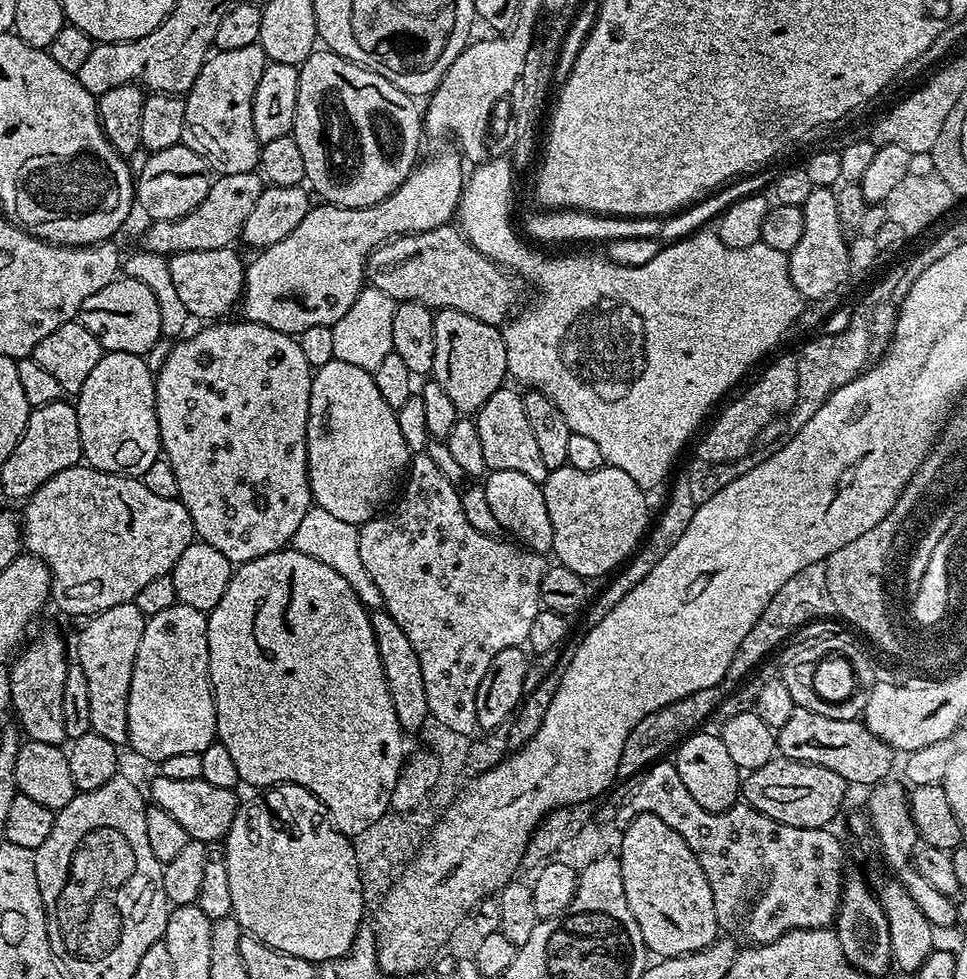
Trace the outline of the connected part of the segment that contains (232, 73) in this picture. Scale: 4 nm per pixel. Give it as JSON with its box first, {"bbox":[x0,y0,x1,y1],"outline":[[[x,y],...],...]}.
{"bbox":[182,43,265,176],"outline":[[[259,43],[242,46],[242,50],[217,51],[204,61],[194,86],[186,94],[182,142],[207,160],[213,173],[233,176],[259,169],[261,142],[254,134],[252,103],[265,63]]]}

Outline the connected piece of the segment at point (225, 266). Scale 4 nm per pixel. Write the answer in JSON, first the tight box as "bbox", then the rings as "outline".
{"bbox":[167,247,245,322],"outline":[[[235,247],[218,250],[190,250],[176,252],[167,257],[170,280],[174,282],[174,290],[178,290],[178,298],[182,306],[186,306],[189,317],[193,321],[216,322],[232,307],[241,303],[244,295],[245,261],[240,261]]]}

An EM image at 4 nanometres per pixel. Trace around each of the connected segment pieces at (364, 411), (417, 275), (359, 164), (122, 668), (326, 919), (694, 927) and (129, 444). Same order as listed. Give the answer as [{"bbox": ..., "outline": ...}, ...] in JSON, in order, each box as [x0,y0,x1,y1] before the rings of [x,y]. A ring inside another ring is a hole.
[{"bbox":[308,358,410,524],"outline":[[[335,358],[315,369],[308,411],[308,481],[315,507],[334,514],[334,518],[342,518],[342,522],[365,524],[385,507],[383,504],[388,499],[393,499],[409,464],[410,453],[398,427],[396,409],[378,394],[371,372],[343,358]]]},{"bbox":[366,223,526,326],"outline":[[[451,223],[380,244],[366,261],[366,280],[371,287],[382,290],[382,294],[390,294],[394,301],[413,300],[433,310],[458,310],[497,326],[503,325],[521,307],[520,299],[526,289],[521,277],[486,258]]]},{"bbox":[291,50,422,208],"outline":[[[314,50],[299,65],[298,106],[291,135],[298,142],[306,162],[306,180],[321,201],[340,208],[369,208],[382,202],[414,171],[420,152],[422,108],[394,82],[386,82],[382,74],[374,74],[360,64],[342,58],[336,52]]]},{"bbox":[74,602,145,746],"outline":[[[135,602],[110,606],[83,621],[84,629],[76,640],[74,660],[86,674],[90,693],[90,726],[92,731],[117,746],[128,744],[128,703],[130,678],[134,678],[134,658],[138,658],[138,642],[142,642],[145,616]]]},{"bbox":[222,784,366,962],"outline":[[[278,784],[274,788],[263,789],[249,804],[241,803],[237,807],[236,817],[222,847],[226,870],[230,874],[232,915],[236,917],[236,921],[240,923],[241,929],[247,935],[257,936],[259,940],[266,942],[266,946],[270,946],[274,950],[282,950],[286,954],[294,954],[298,958],[313,962],[335,962],[347,954],[348,947],[354,942],[355,932],[360,928],[366,916],[358,858],[349,837],[342,835],[332,825],[332,821],[328,819],[328,812],[324,809],[324,804],[316,795],[297,784]]]},{"bbox":[618,814,718,957],"outline":[[[654,814],[636,816],[634,822],[630,822],[622,830],[618,859],[630,914],[634,914],[634,922],[638,922],[638,930],[642,930],[644,945],[653,957],[690,954],[702,951],[714,943],[718,937],[714,894],[710,894],[710,882],[706,882],[706,874],[702,874],[702,866],[698,866],[694,850],[686,846],[678,830],[670,830],[670,826],[666,826],[666,822],[662,822],[662,818]]]},{"bbox":[75,352,161,478],"outline":[[[104,352],[98,366],[82,382],[82,390],[75,393],[80,451],[87,467],[140,478],[152,463],[161,459],[156,378],[146,361],[144,356]]]}]

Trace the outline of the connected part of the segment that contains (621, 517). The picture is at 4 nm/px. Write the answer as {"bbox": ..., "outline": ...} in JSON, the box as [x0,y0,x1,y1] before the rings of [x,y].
{"bbox":[543,466,650,578],"outline":[[[605,466],[598,470],[574,470],[570,467],[554,468],[549,471],[548,476],[543,482],[543,491],[545,496],[546,508],[549,510],[550,523],[553,526],[553,546],[551,551],[556,554],[560,560],[559,563],[563,567],[574,570],[574,574],[585,578],[593,578],[592,576],[604,576],[615,573],[637,551],[638,545],[645,539],[644,531],[649,531],[650,520],[648,524],[648,500],[645,489],[638,486],[638,482],[634,482],[634,478],[630,478],[630,474],[626,474],[626,470],[618,470],[611,466]]]}

